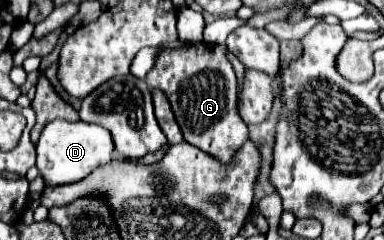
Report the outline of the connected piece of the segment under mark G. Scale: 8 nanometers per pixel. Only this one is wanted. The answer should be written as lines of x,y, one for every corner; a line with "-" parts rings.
199,42
181,48
165,48
159,52
145,82
167,94
185,142
207,152
221,164
229,164
237,150
249,140
249,128
237,112
235,70
223,44

